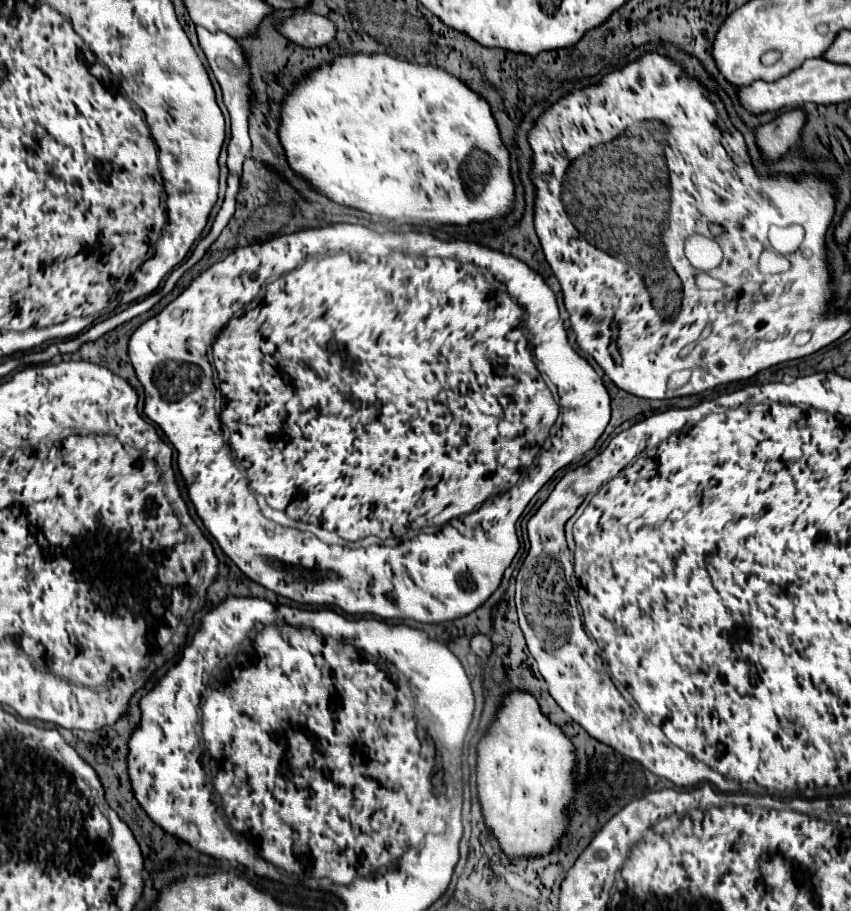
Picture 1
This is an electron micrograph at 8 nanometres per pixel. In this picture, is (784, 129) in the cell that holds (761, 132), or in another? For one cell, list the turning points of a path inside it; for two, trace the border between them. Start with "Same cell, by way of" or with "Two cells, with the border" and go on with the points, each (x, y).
Same cell, by way of (773, 136)

